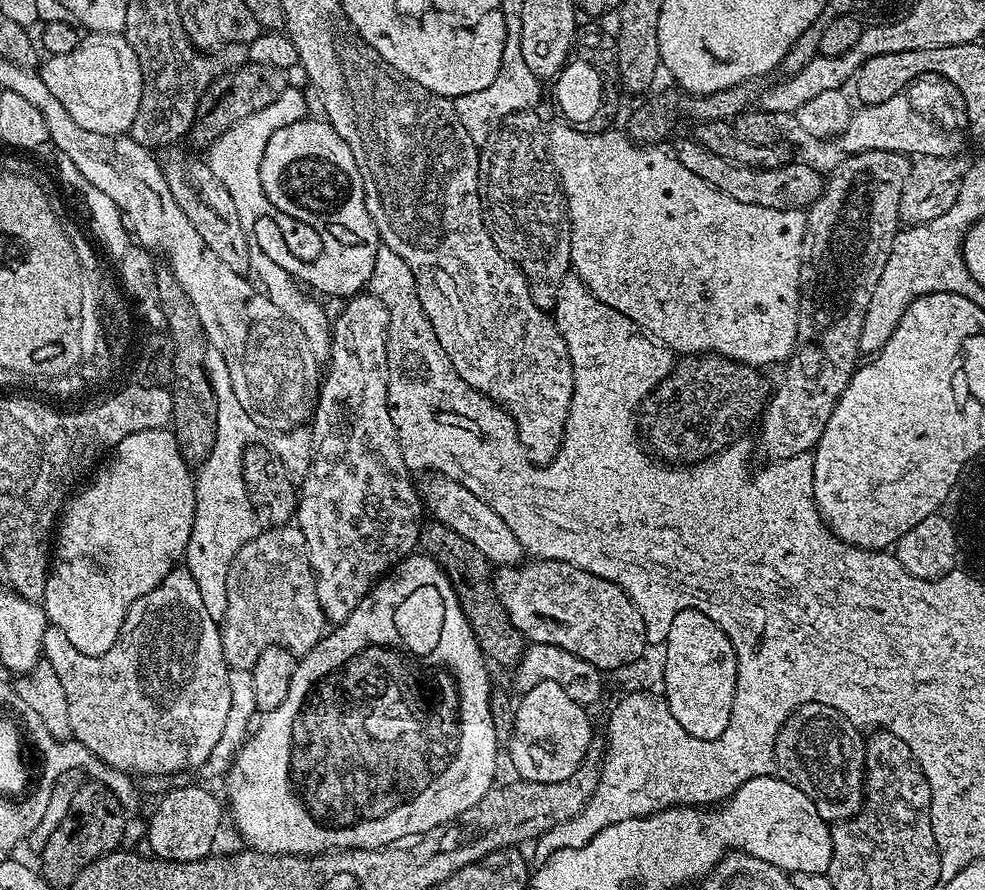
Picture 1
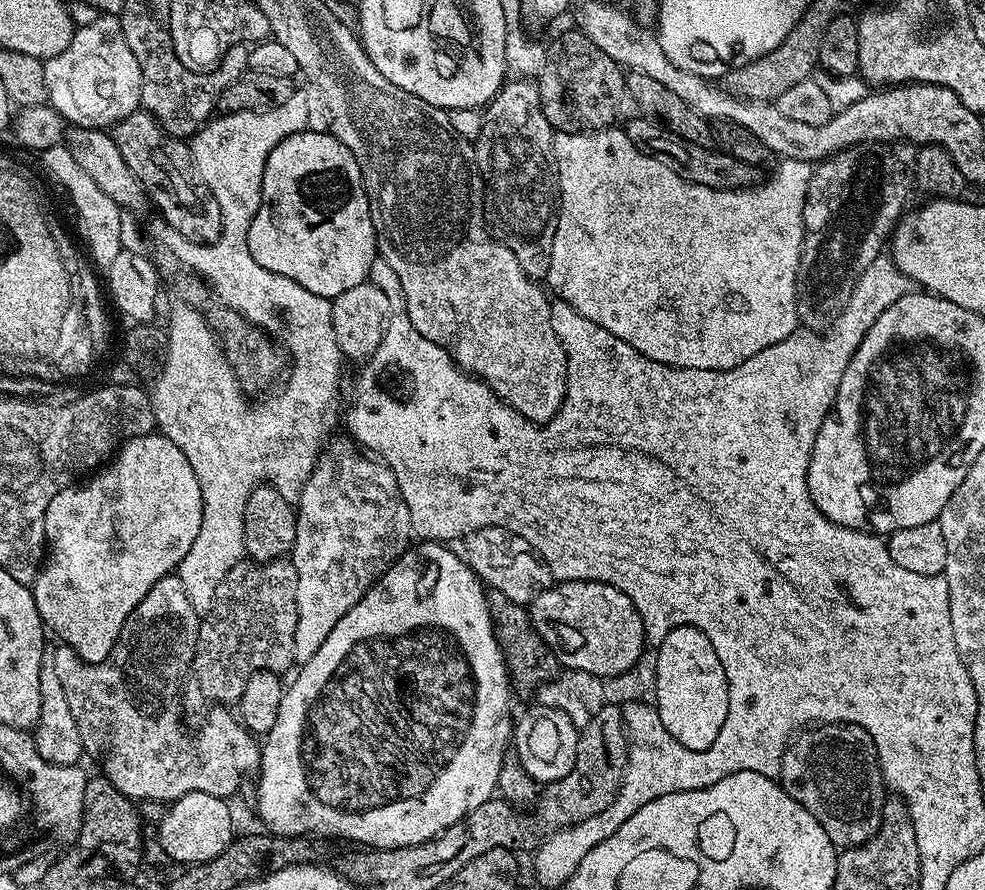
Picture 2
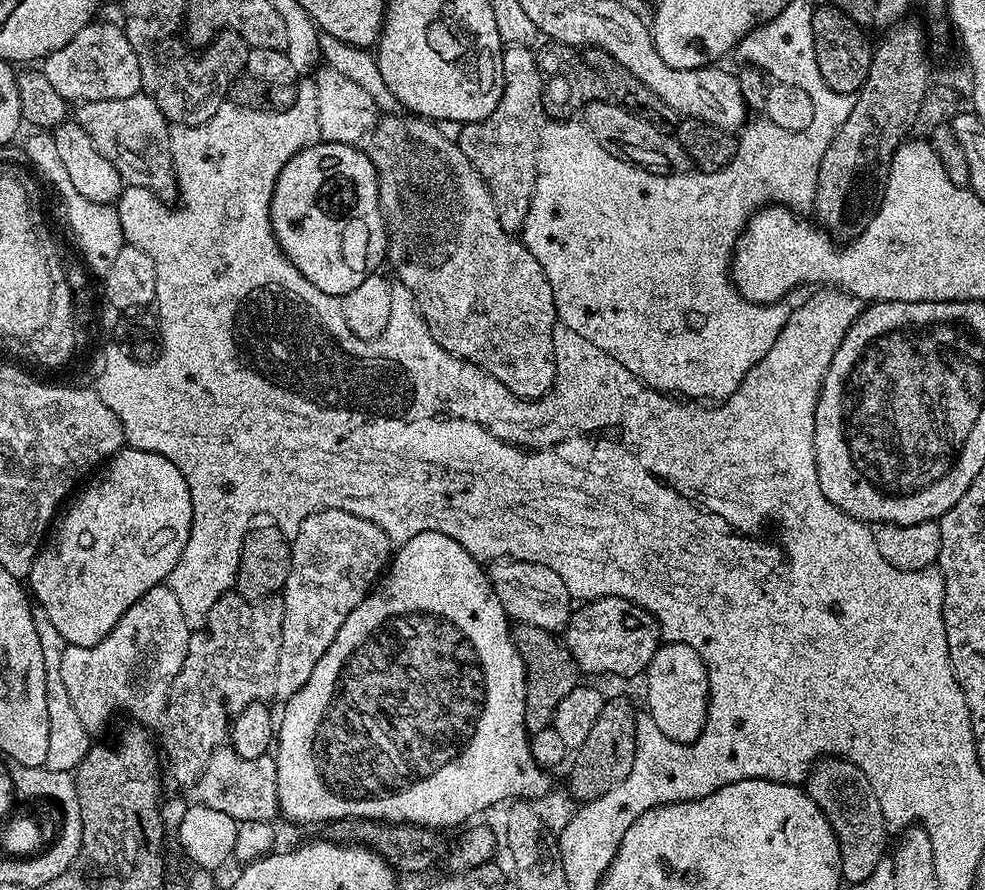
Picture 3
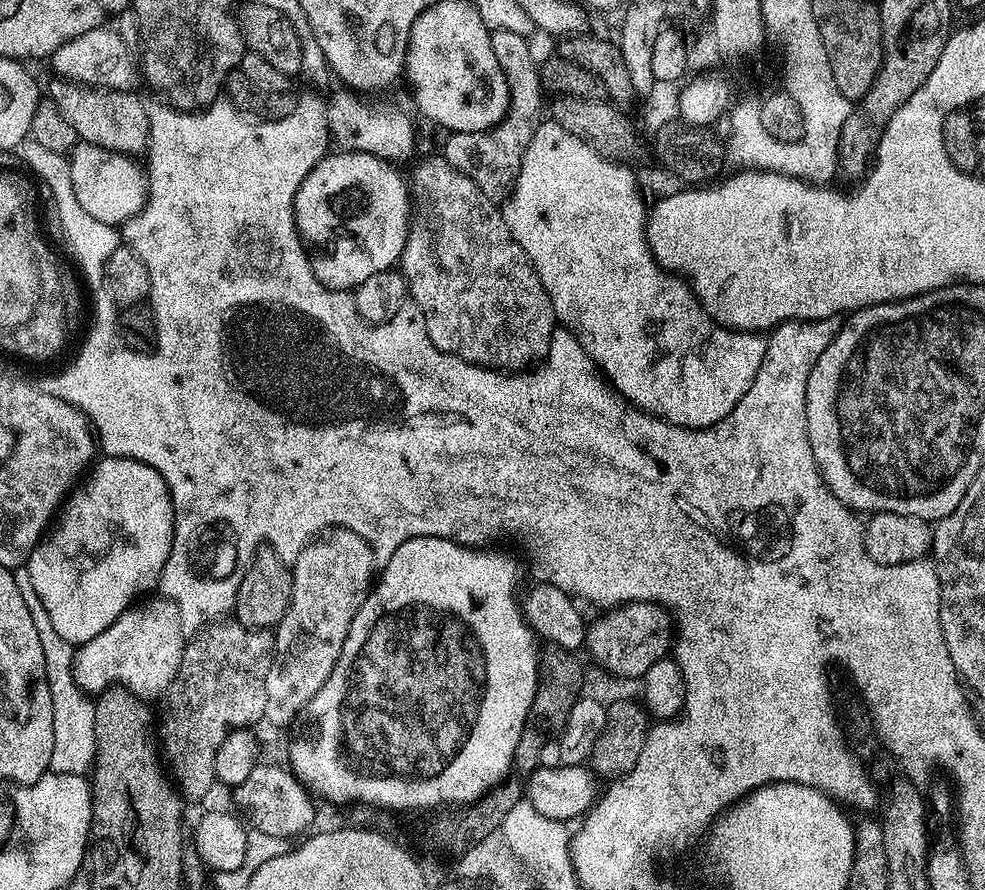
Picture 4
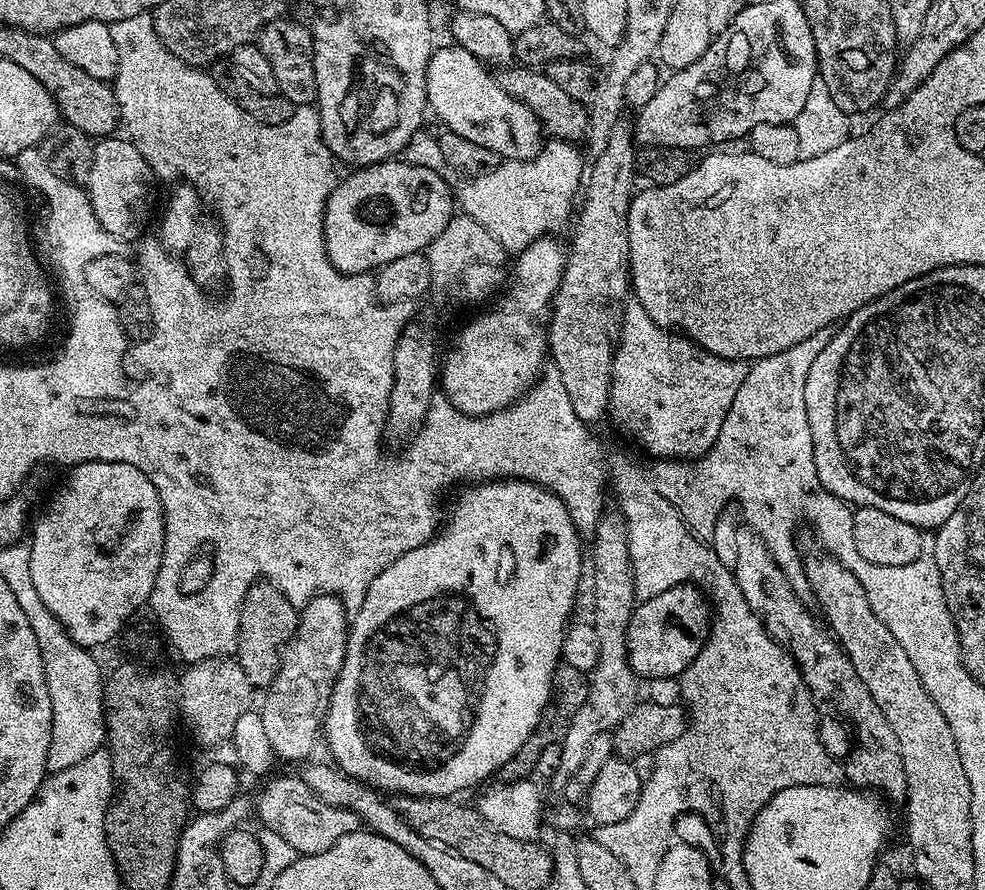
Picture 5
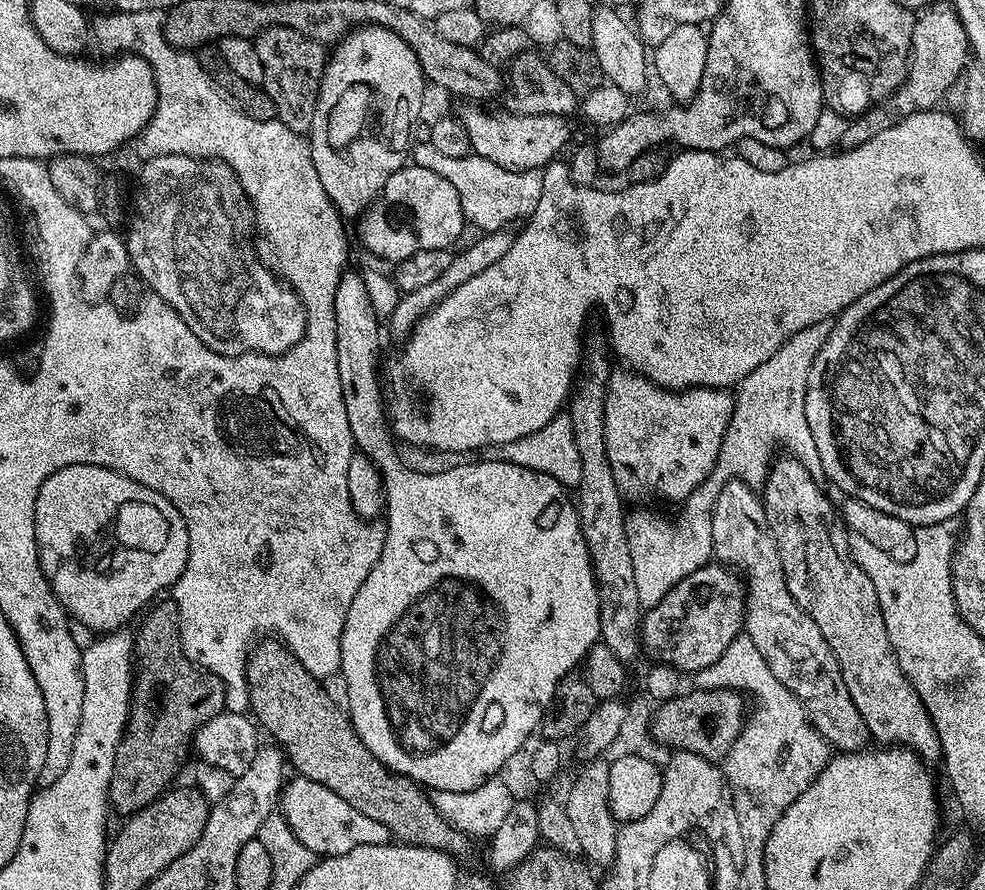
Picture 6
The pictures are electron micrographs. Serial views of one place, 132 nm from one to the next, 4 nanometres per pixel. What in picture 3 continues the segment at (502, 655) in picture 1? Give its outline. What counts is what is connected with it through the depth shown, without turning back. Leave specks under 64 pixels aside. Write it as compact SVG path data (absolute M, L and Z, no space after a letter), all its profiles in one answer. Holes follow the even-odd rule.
M513 623L511 629L512 641L524 663L524 685L526 686L524 725L530 734L541 732L552 727L558 702L562 702L562 698L566 698L570 690L578 687L582 673L576 667L576 659L569 654L568 649L555 635L529 624Z

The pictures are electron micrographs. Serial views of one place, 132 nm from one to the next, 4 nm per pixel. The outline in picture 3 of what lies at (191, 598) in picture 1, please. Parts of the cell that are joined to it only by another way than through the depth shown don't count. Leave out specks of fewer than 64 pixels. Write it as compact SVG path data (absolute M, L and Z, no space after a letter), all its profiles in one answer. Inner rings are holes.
M162 583L157 588L146 590L146 594L142 594L142 598L138 598L126 614L122 614L112 633L102 638L102 642L94 646L67 645L62 654L62 682L66 682L70 702L74 702L74 711L82 722L84 732L102 731L115 712L133 716L136 719L133 721L140 726L155 725L168 705L170 686L184 665L189 635L186 618L182 618L182 606L178 606L178 594L174 594L167 583ZM231 746L217 748L194 791L199 803L210 806L210 810L222 810L222 814L230 814L237 822L272 822L280 810L275 759L271 755L242 758Z

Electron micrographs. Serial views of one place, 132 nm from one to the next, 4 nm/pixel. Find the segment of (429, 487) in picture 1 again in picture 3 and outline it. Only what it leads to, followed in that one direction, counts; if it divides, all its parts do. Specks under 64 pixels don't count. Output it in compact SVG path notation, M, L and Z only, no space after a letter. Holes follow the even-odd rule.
M525 560L491 561L487 565L488 581L494 594L502 602L504 612L517 624L529 624L543 628L549 634L556 634L567 625L573 611L574 601L566 590L562 578L541 564Z

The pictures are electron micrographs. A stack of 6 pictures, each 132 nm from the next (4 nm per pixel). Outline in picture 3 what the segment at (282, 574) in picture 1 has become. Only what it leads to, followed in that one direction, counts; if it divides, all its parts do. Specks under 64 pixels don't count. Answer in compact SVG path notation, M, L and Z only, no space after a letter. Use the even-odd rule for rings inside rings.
M233 590L220 596L218 602L214 602L204 627L189 635L184 665L182 670L178 670L170 686L168 705L158 721L158 744L162 749L163 759L164 756L168 759L168 768L178 783L195 785L200 775L207 770L210 758L216 753L217 748L225 743L235 716L242 714L246 706L268 702L276 696L283 617L284 601L279 595L268 596L265 600L247 600Z

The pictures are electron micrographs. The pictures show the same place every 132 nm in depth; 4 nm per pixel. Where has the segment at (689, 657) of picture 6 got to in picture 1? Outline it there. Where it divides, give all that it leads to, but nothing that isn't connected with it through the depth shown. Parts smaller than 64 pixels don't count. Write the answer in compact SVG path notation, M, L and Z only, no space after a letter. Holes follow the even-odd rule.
M529 559L515 566L500 566L495 569L496 593L510 614L510 622L523 634L525 641L534 644L549 644L562 650L570 650L578 658L590 662L601 670L617 670L641 659L648 647L642 614L634 602L614 582L598 578L578 566L570 566L557 560Z

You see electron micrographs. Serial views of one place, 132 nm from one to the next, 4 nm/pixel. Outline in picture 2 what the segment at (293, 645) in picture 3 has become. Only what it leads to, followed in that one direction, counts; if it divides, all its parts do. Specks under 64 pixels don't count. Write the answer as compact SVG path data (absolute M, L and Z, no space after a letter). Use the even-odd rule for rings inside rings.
M333 439L332 449L330 444L327 450L321 451L295 505L296 537L290 559L298 574L298 626L294 630L294 660L300 666L318 654L322 642L330 638L330 630L342 622L345 614L368 593L377 578L403 552L408 551L414 540L412 515L400 496L392 471L379 459L357 451L351 439L343 439Z

